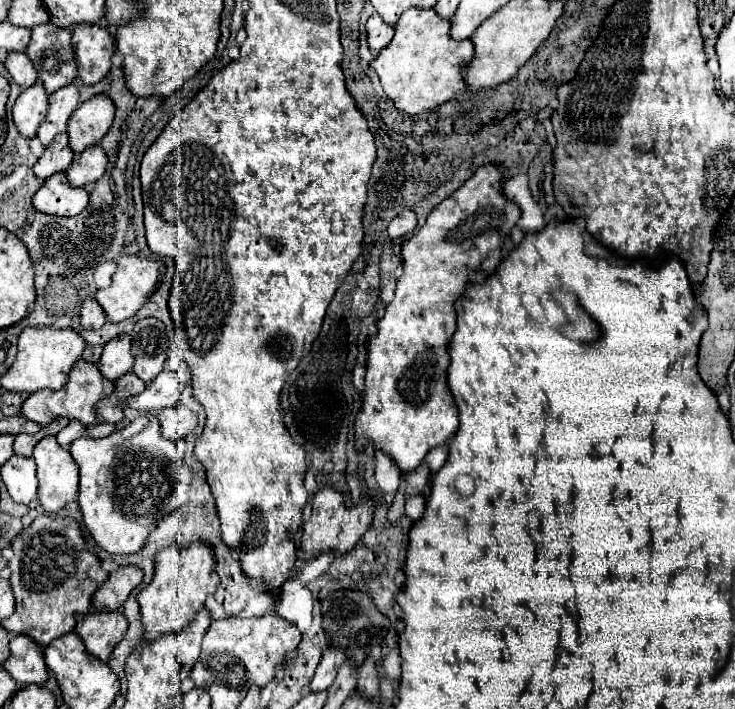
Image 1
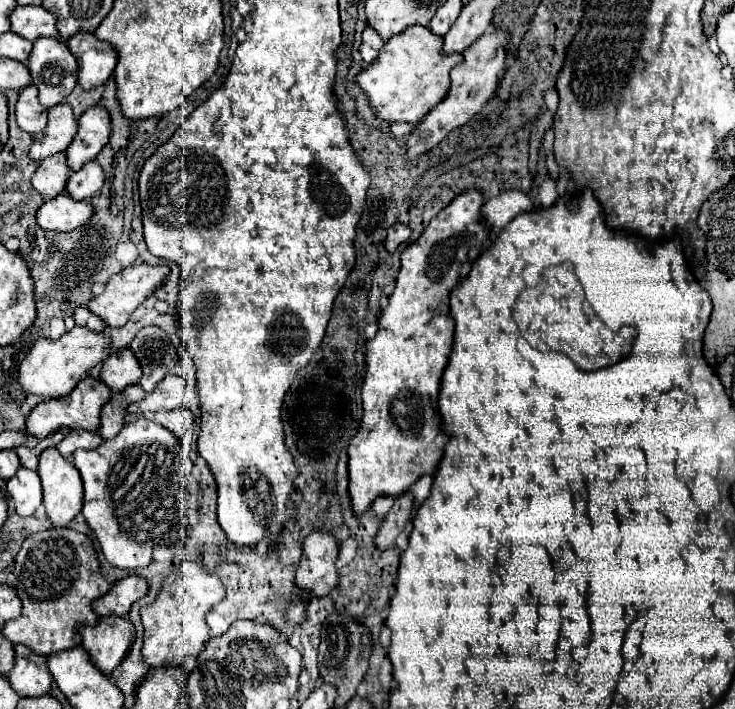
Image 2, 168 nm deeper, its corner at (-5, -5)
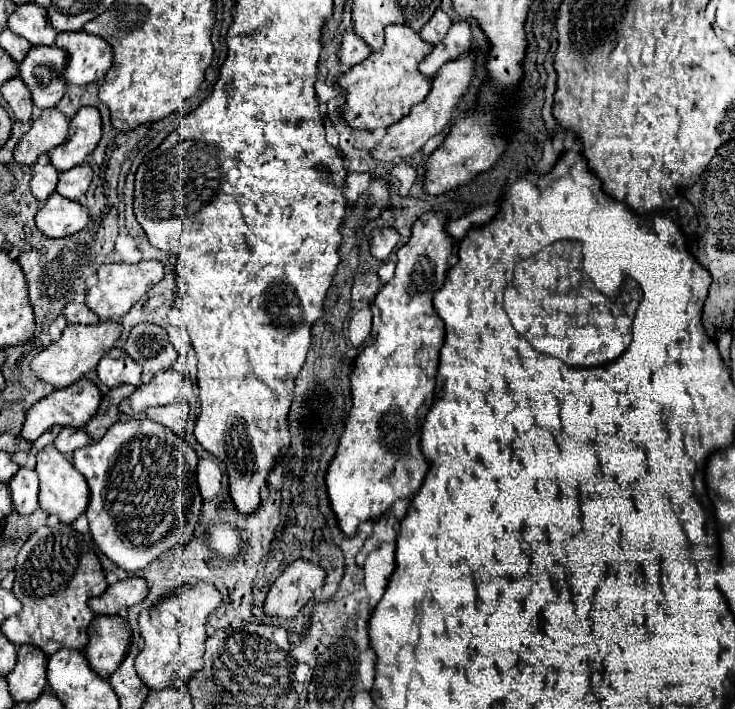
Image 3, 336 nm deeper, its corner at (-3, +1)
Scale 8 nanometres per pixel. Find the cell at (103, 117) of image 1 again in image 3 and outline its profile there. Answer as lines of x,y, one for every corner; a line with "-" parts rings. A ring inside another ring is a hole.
82,106
70,120
70,134
64,144
50,150
50,160
58,172
66,172
92,154
102,136
100,112
94,106

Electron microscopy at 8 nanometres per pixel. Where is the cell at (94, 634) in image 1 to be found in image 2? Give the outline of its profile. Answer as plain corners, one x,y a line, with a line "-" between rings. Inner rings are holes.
120,616
100,618
96,626
80,628
82,648
90,654
90,660
102,674
110,676
112,670
126,658
134,642
134,626

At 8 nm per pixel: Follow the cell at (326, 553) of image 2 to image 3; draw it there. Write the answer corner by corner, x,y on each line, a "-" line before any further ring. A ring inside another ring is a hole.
302,558
292,562
282,572
282,576
270,586
270,592
264,602
264,612
268,616
294,618
298,610
312,600
314,590
324,584
324,578
326,568
310,564

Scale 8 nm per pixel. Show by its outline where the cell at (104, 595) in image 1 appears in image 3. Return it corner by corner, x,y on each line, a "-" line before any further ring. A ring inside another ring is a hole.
130,576
106,588
104,594
94,596
90,600
90,608
94,614
122,614
130,606
142,602
148,594
148,584
140,576

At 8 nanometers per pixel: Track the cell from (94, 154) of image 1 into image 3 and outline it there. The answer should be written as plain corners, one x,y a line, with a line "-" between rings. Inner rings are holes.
80,164
60,174
56,192
70,200
80,200
80,196
86,194
90,182
92,182
92,168
88,164

